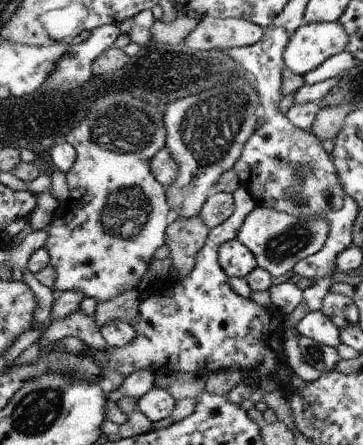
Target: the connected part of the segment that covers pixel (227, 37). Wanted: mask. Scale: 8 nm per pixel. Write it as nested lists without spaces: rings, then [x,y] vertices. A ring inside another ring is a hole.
[[[205,16],[186,35],[188,48],[198,50],[227,50],[257,43],[264,27],[245,18],[214,18]]]

